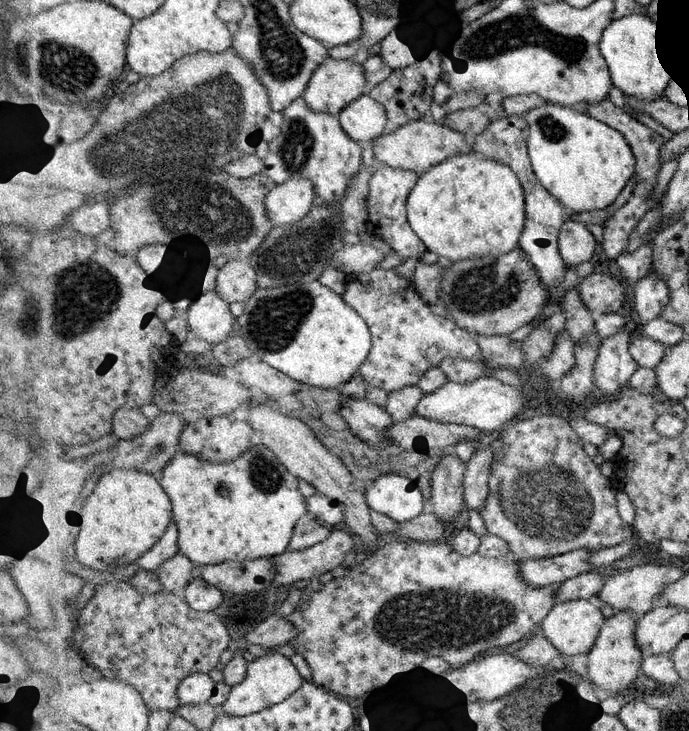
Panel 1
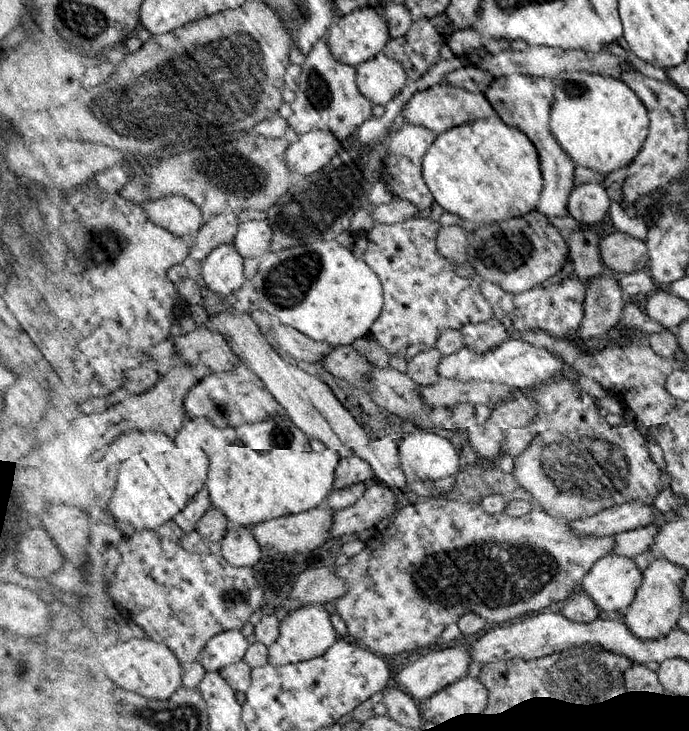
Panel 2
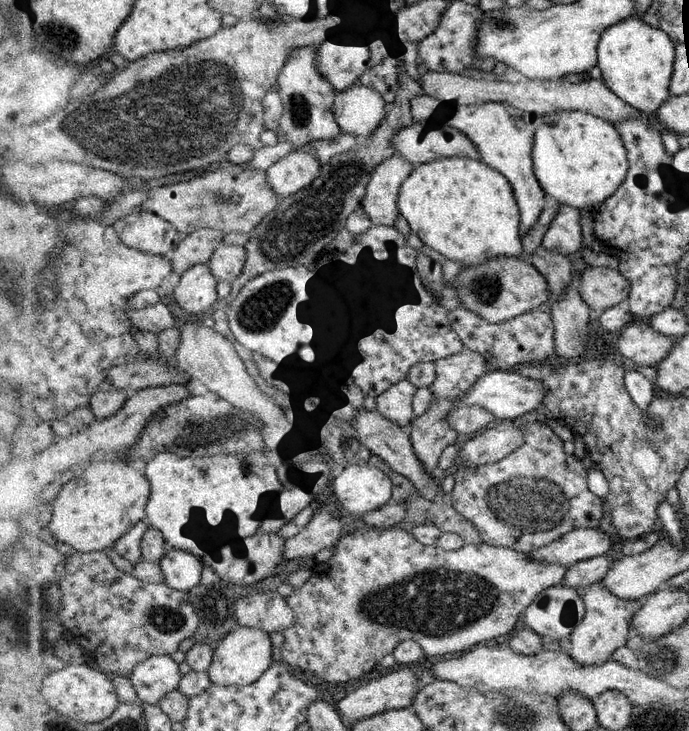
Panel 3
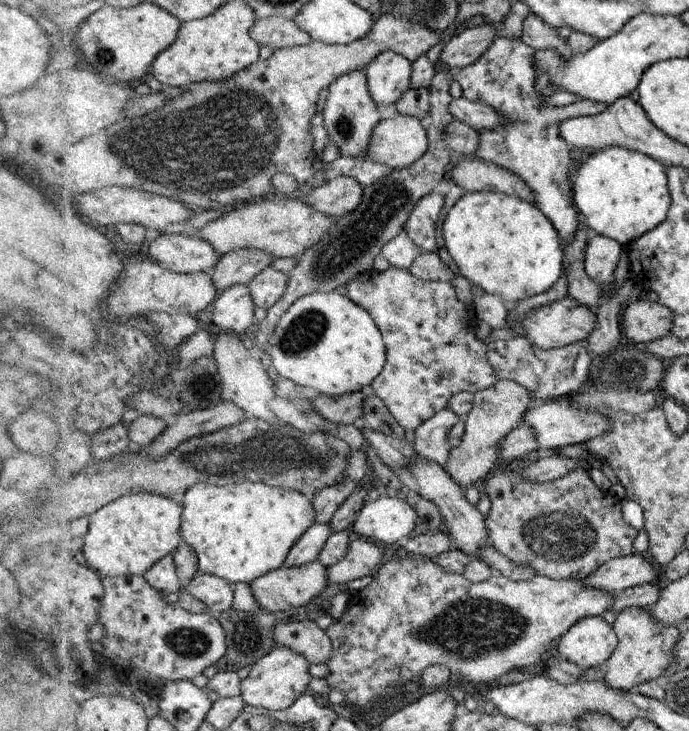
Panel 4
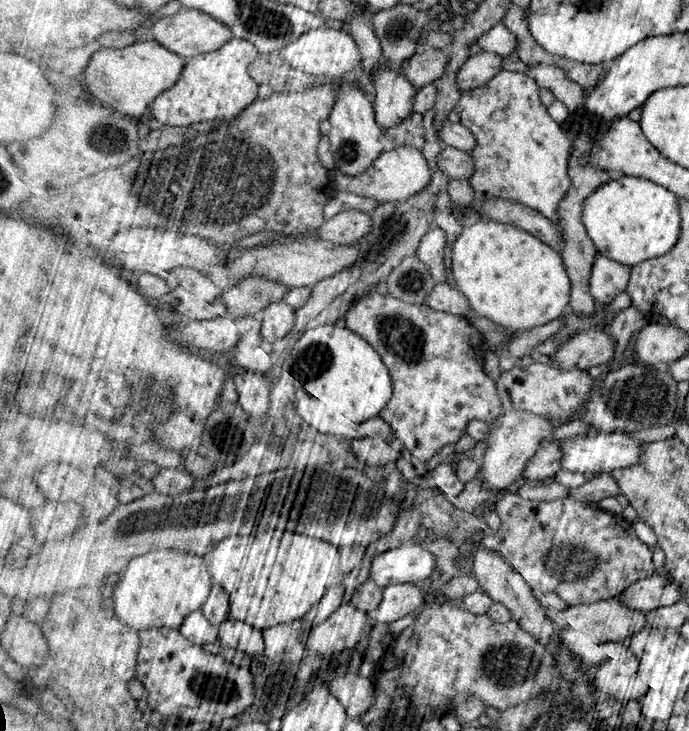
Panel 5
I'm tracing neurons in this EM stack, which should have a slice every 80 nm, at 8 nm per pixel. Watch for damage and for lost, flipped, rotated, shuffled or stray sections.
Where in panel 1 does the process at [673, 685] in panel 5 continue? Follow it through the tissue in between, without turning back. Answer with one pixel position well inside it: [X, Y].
[616, 662]

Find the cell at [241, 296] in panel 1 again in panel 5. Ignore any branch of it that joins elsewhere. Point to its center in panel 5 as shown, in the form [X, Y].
[279, 321]

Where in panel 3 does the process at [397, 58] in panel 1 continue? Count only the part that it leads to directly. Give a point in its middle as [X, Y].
[412, 25]

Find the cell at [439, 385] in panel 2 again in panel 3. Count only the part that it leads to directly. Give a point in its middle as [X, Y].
[468, 421]

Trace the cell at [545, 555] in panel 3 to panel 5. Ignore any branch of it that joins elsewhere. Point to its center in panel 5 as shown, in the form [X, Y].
[656, 592]

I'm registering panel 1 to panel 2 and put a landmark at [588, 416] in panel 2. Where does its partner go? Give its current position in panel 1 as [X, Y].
[575, 458]

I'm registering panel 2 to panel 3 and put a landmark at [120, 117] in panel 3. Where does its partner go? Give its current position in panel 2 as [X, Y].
[145, 95]

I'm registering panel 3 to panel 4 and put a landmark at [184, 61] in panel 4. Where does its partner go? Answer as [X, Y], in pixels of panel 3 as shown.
[143, 36]

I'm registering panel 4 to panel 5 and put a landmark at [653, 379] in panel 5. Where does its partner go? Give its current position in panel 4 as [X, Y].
[645, 355]

